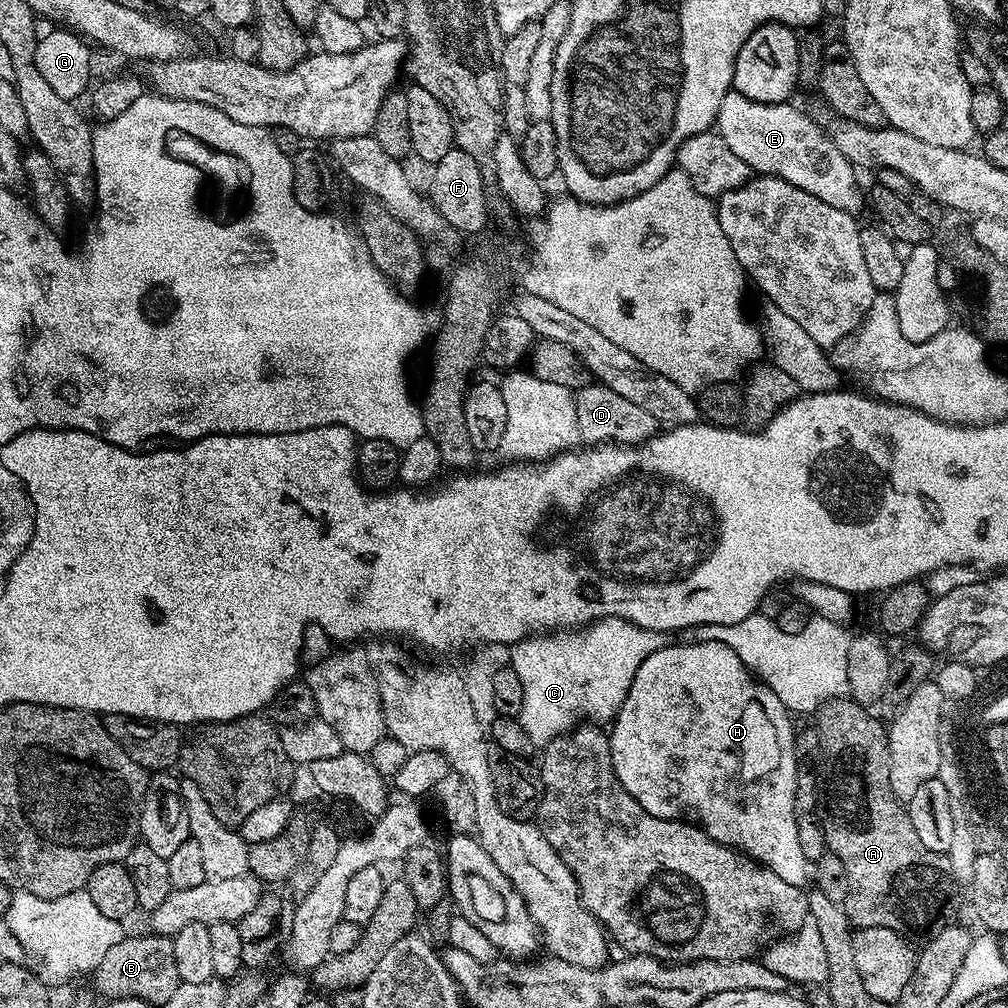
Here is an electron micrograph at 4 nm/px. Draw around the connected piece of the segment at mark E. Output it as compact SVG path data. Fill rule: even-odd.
M729 90L722 98L722 106L716 115L715 131L725 139L734 154L746 162L753 173L761 176L777 176L780 180L790 182L790 186L798 186L798 190L806 190L806 194L814 194L814 198L822 198L829 206L837 210L846 210L853 214L859 213L859 208L866 204L866 196L860 193L860 184L856 181L857 169L834 146L834 142L828 136L823 127L820 128L800 108L795 108L795 103L763 104L754 102L734 90Z

